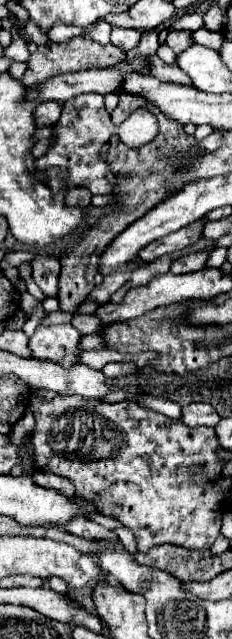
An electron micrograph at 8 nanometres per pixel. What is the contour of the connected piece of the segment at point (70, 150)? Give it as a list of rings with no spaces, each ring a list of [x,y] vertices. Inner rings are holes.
[[[79,94],[63,104],[63,112],[59,122],[53,128],[55,142],[51,150],[39,158],[37,168],[39,176],[47,180],[53,190],[61,186],[85,186],[93,194],[109,194],[117,186],[117,176],[111,172],[107,162],[99,156],[101,146],[113,134],[113,122],[109,112],[105,110],[103,96],[99,94]],[[53,166],[53,168],[49,168]],[[111,178],[111,180],[107,180]]]

